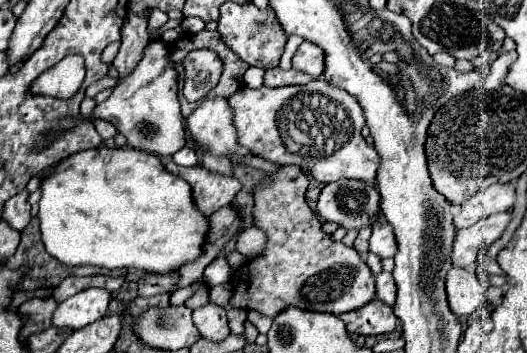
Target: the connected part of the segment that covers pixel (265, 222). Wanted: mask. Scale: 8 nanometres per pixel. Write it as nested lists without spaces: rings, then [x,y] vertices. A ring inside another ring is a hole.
[[[280,167],[272,181],[256,189],[254,223],[268,237],[262,253],[232,273],[234,309],[258,311],[266,317],[276,317],[286,307],[306,311],[324,311],[342,315],[360,309],[374,299],[374,277],[354,247],[332,241],[320,229],[316,213],[306,203],[308,179],[294,167]]]

